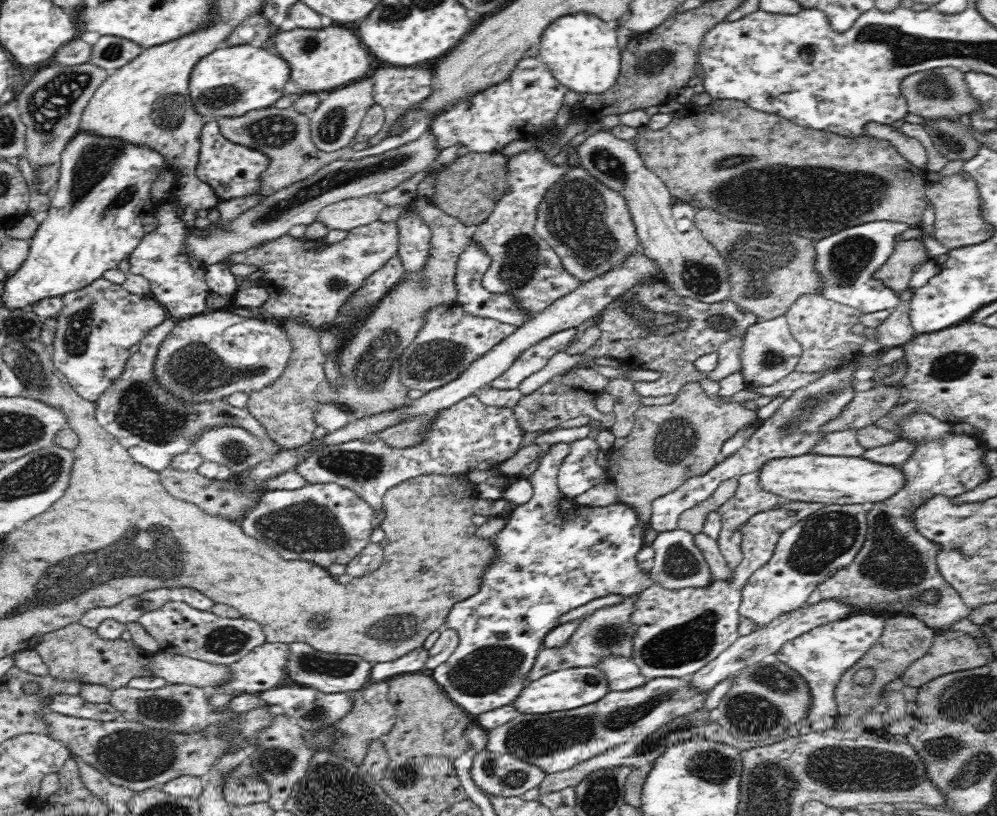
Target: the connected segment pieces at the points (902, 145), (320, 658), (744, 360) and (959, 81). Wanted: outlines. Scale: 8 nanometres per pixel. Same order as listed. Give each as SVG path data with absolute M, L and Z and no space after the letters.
M878 122L866 123L863 129L869 137L888 140L898 153L912 165L926 168L928 155L924 145L920 143L916 135L903 133L891 124L878 124Z
M292 642L288 645L290 645L290 656L286 673L299 686L314 687L323 693L349 692L366 686L367 677L370 676L373 664L361 656L328 654L314 650L305 642Z
M785 315L770 320L757 319L743 332L743 337L744 346L742 346L739 356L739 370L742 371L747 386L772 386L782 380L784 376L788 376L800 362L802 345L792 336Z
M952 67L910 74L902 80L900 92L906 97L908 112L917 114L928 121L945 117L957 119L960 115L969 114L979 108L978 101L968 92L964 73Z

